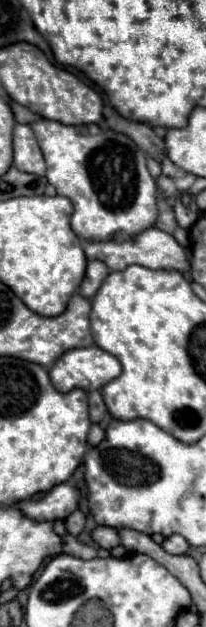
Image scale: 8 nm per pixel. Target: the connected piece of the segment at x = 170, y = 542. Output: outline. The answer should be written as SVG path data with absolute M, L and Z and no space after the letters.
M173 534L173 536L165 538L163 548L165 548L169 554L185 554L185 552L187 552L187 548L189 548L189 544L187 544L187 540L185 540L183 536Z

